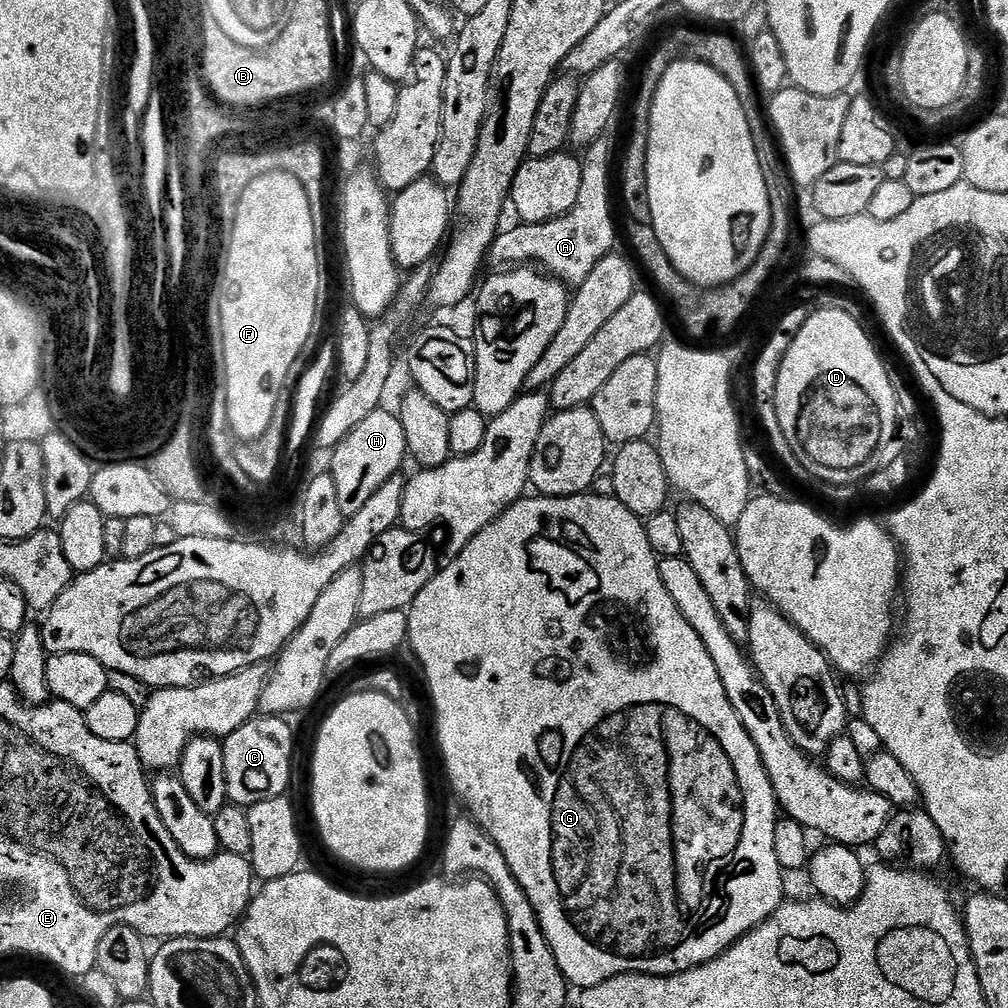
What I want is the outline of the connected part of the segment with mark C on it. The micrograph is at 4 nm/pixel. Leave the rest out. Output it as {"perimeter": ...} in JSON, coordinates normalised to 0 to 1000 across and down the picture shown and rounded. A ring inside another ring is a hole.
{"perimeter":[[[258,708],[243,716],[236,724],[221,731],[220,759],[223,762],[226,793],[231,799],[249,800],[256,796],[264,796],[268,792],[276,792],[287,785],[286,777],[290,774],[290,722],[284,715],[285,713],[277,710]]]}

